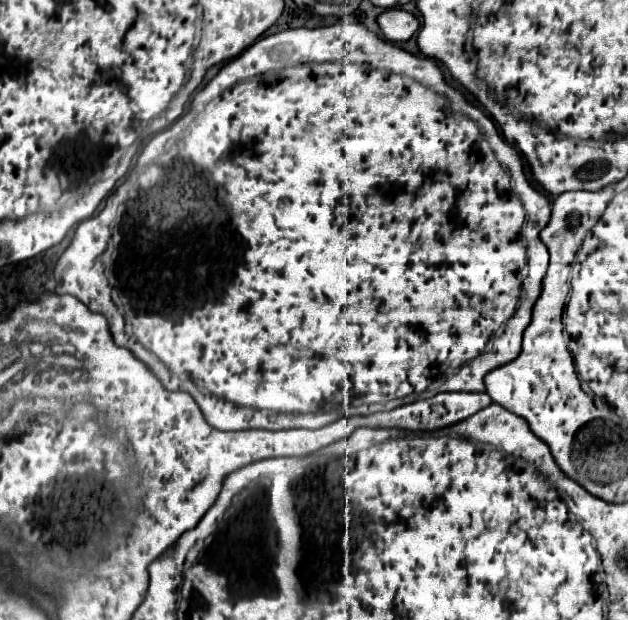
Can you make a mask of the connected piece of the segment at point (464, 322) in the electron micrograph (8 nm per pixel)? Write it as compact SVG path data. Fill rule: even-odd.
M338 22L318 28L292 28L264 36L248 46L240 56L226 62L208 84L212 84L210 90L220 92L220 96L216 96L216 100L208 100L204 106L194 106L192 102L204 86L196 89L180 116L183 118L176 119L169 126L171 130L167 127L146 138L140 151L139 164L148 163L148 168L139 181L136 173L129 176L129 169L110 195L101 201L93 216L77 225L70 246L58 258L54 268L54 278L58 284L56 294L70 294L78 298L90 312L102 314L108 320L108 330L114 344L128 348L138 360L148 364L152 374L166 390L182 390L192 394L206 422L218 430L318 428L328 424L326 414L336 420L348 414L392 410L414 400L432 398L440 392L484 392L484 376L494 368L516 360L522 350L522 334L532 320L532 306L542 292L542 280L548 264L546 246L540 242L538 234L551 217L550 197L528 184L519 152L502 138L495 123L481 108L469 103L460 90L444 80L435 60L412 54L397 43L372 34L366 26L354 22ZM134 184L140 184L146 188L146 192L140 192L138 188L138 204L128 204L124 210L124 200ZM524 222L526 248L520 240ZM110 223L118 223L114 228L116 258L112 270L136 314L130 322L125 321L124 315L118 312L116 304L112 302L112 288L104 276L104 264L98 260L107 249L113 233Z

